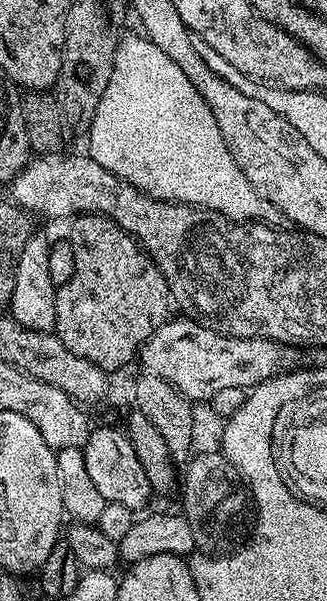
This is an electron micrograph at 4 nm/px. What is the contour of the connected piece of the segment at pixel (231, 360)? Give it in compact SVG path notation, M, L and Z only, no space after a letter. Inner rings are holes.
M178 318L174 322L174 342L170 339L169 329L163 328L152 332L140 351L143 371L171 382L174 389L191 403L199 404L205 398L214 400L224 389L259 386L287 365L287 347L281 342L273 342L270 338L234 338L198 322Z

